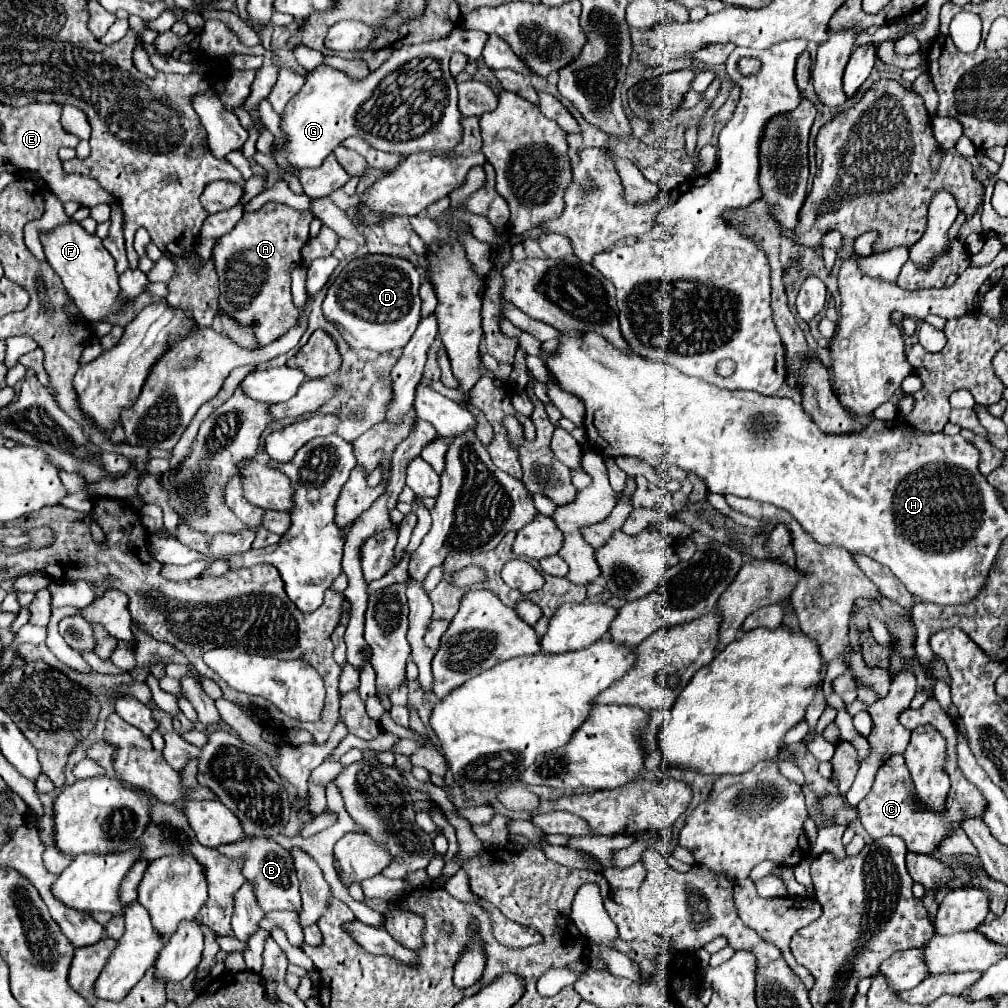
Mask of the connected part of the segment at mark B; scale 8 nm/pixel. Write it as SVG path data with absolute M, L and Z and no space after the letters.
M244 838L236 844L224 844L218 850L232 860L242 860L242 874L250 884L254 884L254 894L258 896L258 904L264 912L270 912L270 910L296 910L296 912L300 912L302 910L292 854L286 848L282 848L276 840Z

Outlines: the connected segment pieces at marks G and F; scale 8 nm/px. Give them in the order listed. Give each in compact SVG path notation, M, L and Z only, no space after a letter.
M456 28L446 40L428 44L402 46L378 70L362 80L352 80L346 72L328 68L326 64L306 74L306 84L288 102L282 114L282 130L286 132L286 154L276 152L282 172L288 164L296 170L320 166L322 160L348 136L360 136L382 152L398 152L410 156L418 150L448 152L462 136L460 112L456 106L456 82L448 70L452 52L478 58L488 34L478 30Z
M70 220L68 224L58 226L58 230L40 234L40 242L44 246L48 264L62 278L66 292L80 308L86 320L98 322L106 314L120 310L122 302L116 300L120 286L118 286L118 274L114 272L114 258L106 252L102 240L96 234L88 234L78 222Z

